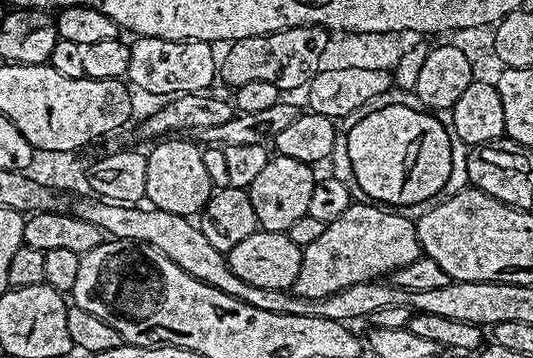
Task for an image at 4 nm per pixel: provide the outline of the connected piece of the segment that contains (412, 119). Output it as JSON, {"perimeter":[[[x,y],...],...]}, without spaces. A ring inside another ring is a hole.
{"perimeter":[[[395,103],[392,107],[378,107],[371,109],[376,109],[376,111],[368,110],[366,114],[359,117],[364,117],[364,119],[356,118],[354,120],[356,123],[352,125],[351,131],[346,132],[347,152],[356,188],[360,192],[363,190],[368,195],[364,195],[368,200],[379,205],[390,205],[395,209],[407,209],[403,207],[411,207],[414,203],[424,202],[423,204],[426,204],[428,201],[434,200],[440,194],[438,191],[451,179],[453,135],[448,124],[444,120],[443,123],[439,120],[442,118],[415,105],[406,107],[403,103]]]}

